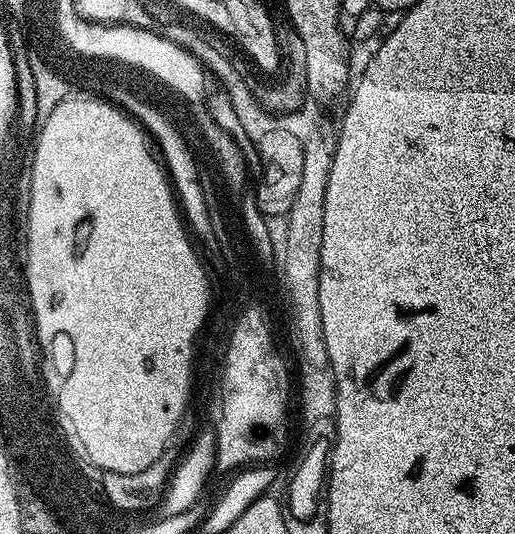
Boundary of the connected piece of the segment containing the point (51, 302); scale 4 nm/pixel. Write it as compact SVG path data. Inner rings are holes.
M69 98L54 107L50 118L39 125L39 132L36 150L31 153L32 189L26 255L26 281L28 298L31 300L31 315L38 322L38 332L49 342L55 341L58 335L68 336L69 342L72 343L72 369L66 374L63 373L62 392L58 399L67 427L71 428L72 434L78 438L85 457L102 471L138 474L138 470L146 470L146 466L150 466L150 462L158 459L165 448L173 443L179 420L189 407L188 395L192 392L194 370L188 366L188 340L192 340L192 332L201 335L204 319L208 316L208 273L197 249L192 249L192 244L180 225L182 216L178 211L169 177L161 161L156 156L157 161L152 157L152 152L148 149L149 137L132 116L103 98Z

